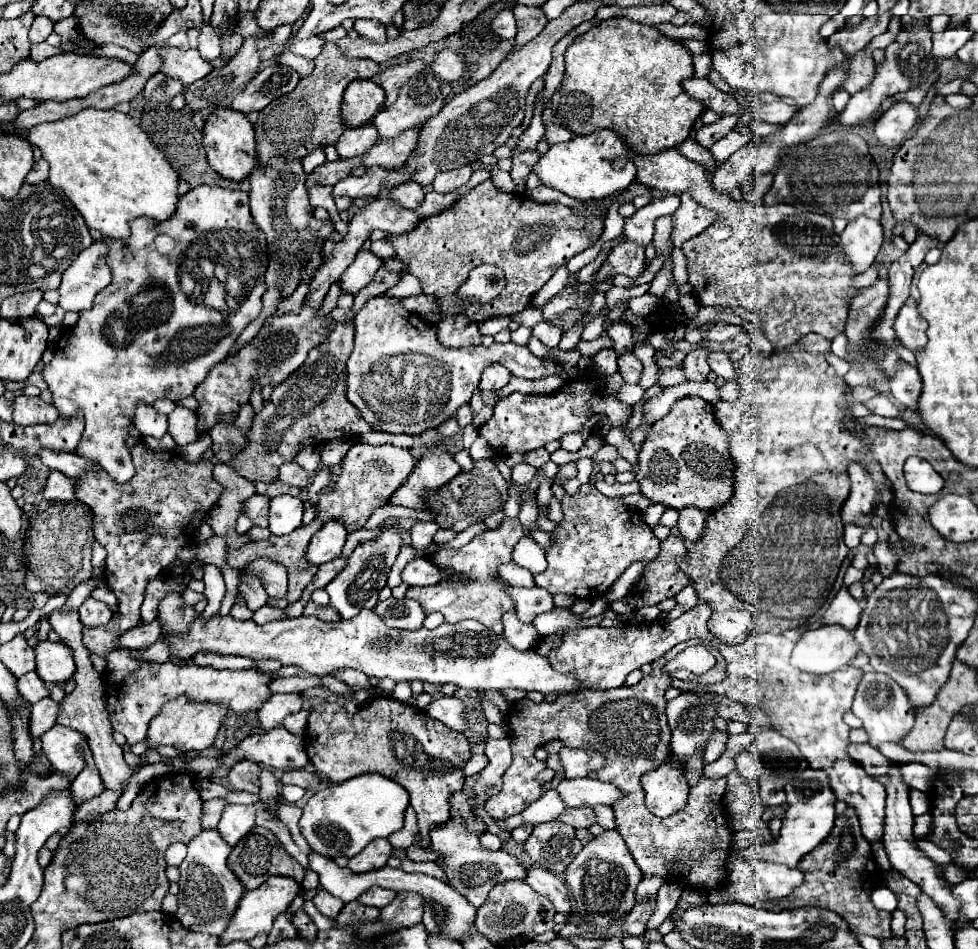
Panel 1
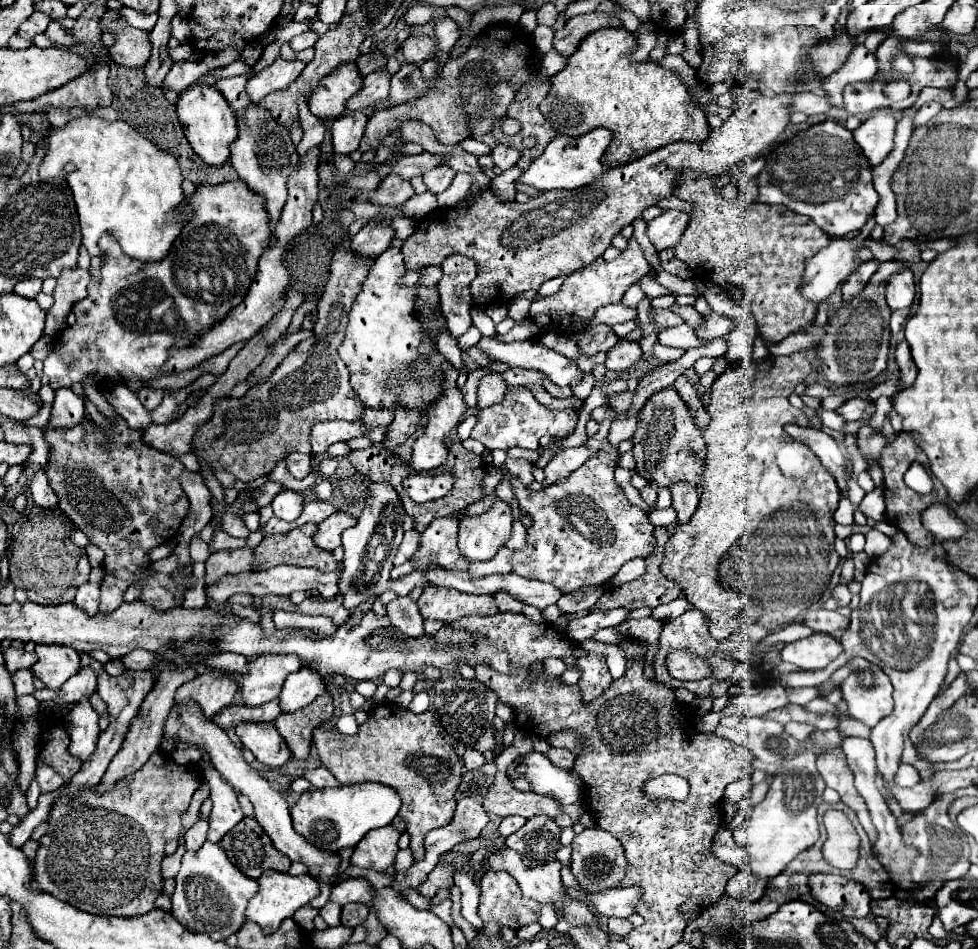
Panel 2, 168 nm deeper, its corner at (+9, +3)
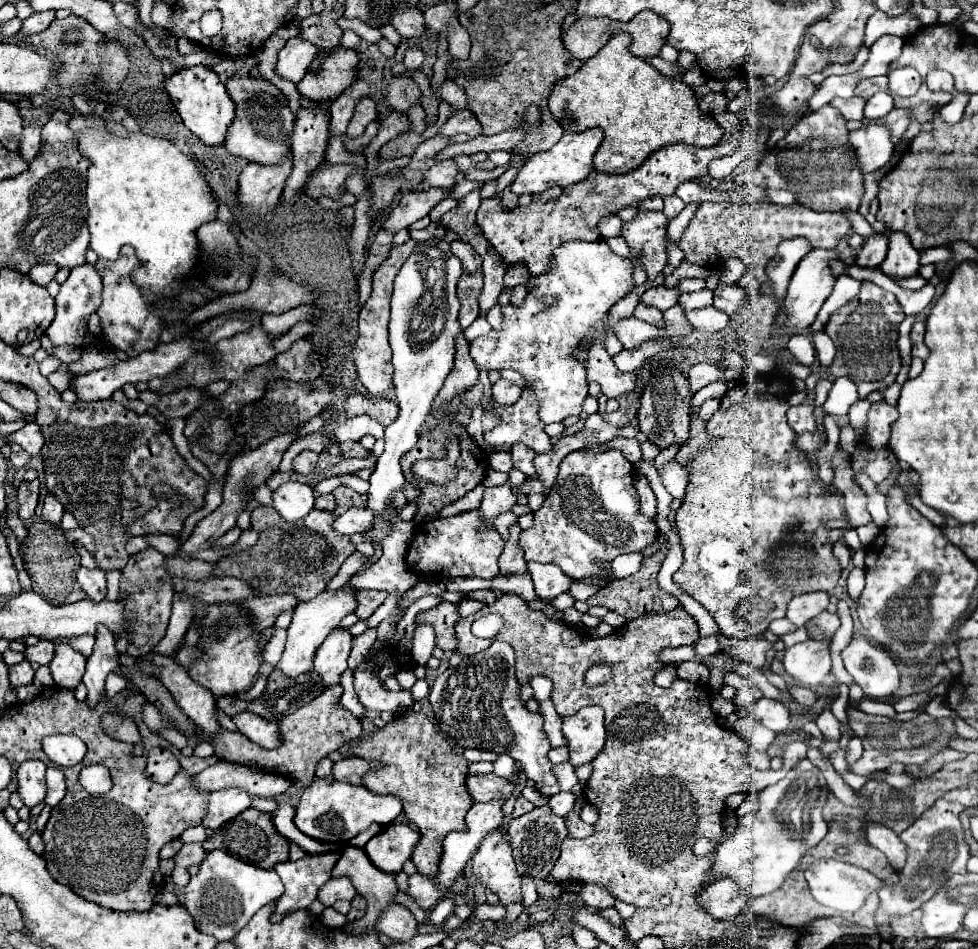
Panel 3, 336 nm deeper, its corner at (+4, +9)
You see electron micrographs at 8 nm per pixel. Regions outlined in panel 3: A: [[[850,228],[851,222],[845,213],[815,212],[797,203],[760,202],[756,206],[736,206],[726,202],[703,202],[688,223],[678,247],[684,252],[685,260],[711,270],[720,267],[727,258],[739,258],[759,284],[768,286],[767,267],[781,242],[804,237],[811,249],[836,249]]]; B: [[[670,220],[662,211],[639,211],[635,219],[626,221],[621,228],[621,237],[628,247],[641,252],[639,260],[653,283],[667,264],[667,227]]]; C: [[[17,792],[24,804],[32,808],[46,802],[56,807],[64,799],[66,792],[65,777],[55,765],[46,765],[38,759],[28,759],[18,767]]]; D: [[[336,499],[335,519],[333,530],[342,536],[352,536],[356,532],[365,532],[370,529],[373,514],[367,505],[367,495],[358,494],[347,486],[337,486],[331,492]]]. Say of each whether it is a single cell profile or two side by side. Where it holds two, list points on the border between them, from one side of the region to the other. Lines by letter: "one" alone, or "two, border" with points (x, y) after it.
A: one
B: one
C: two, border (47, 765), (44, 772), (46, 792), (43, 800)
D: two, border (365, 506), (350, 506), (343, 512), (335, 515)

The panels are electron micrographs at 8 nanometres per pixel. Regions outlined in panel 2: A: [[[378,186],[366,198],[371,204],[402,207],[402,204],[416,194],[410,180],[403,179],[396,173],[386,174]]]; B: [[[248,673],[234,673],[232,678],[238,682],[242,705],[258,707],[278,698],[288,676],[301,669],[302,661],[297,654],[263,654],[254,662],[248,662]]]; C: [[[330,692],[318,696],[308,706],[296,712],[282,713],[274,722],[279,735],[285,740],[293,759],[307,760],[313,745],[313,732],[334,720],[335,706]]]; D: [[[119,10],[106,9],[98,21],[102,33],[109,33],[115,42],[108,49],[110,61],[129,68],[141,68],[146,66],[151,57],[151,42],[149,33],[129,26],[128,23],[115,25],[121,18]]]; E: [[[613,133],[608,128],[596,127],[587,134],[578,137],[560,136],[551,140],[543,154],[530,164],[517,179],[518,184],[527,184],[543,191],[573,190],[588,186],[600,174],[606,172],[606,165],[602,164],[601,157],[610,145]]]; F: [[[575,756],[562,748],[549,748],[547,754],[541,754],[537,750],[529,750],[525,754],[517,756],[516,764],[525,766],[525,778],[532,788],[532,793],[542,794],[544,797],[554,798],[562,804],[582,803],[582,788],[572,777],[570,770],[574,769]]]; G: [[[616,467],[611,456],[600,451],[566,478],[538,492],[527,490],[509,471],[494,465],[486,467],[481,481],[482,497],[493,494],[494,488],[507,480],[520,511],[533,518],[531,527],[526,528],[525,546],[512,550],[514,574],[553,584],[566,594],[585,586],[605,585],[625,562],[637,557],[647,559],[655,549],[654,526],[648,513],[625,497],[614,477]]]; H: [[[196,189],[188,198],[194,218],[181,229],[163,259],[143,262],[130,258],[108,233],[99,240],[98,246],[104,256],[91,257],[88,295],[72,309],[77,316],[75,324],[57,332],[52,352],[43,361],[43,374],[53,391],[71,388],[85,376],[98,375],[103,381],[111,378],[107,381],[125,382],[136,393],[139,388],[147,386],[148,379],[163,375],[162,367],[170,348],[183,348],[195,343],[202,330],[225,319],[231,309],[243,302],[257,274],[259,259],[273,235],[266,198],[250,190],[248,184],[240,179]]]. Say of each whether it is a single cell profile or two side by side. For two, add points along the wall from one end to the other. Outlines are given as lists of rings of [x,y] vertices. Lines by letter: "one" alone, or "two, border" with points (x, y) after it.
A: one
B: one
C: one
D: one
E: one
F: two, border (546, 754), (553, 763), (569, 771)
G: one
H: one

